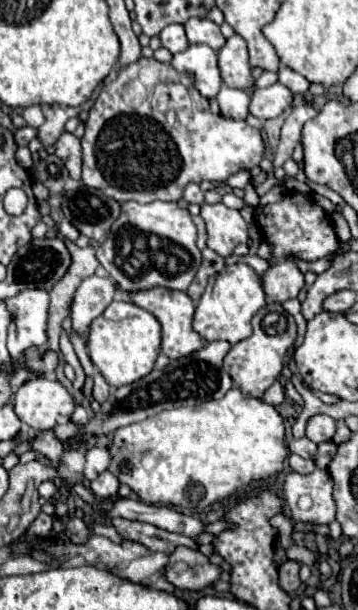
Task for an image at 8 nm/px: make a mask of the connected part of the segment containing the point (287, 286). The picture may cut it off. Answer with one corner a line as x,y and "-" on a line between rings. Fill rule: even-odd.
283,261
279,265
271,265
271,269
263,275
263,289
269,299
275,303
283,303
299,295
305,285
305,277
293,261

